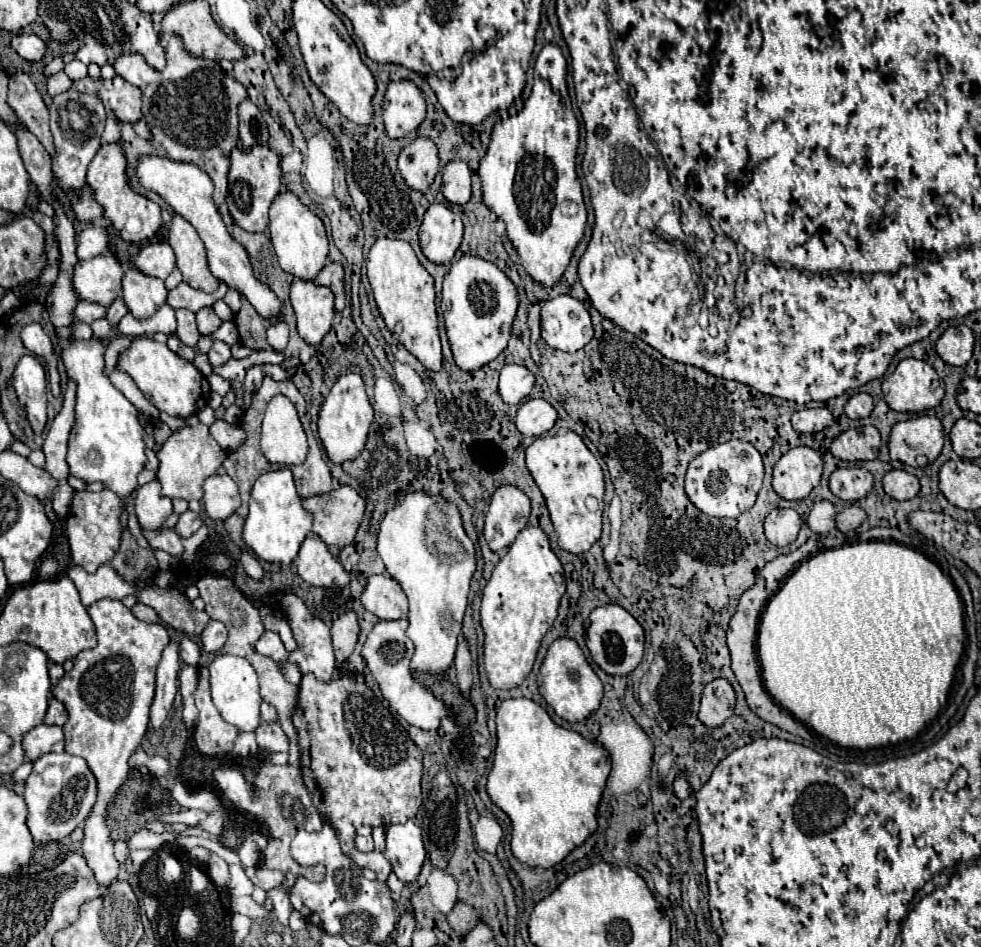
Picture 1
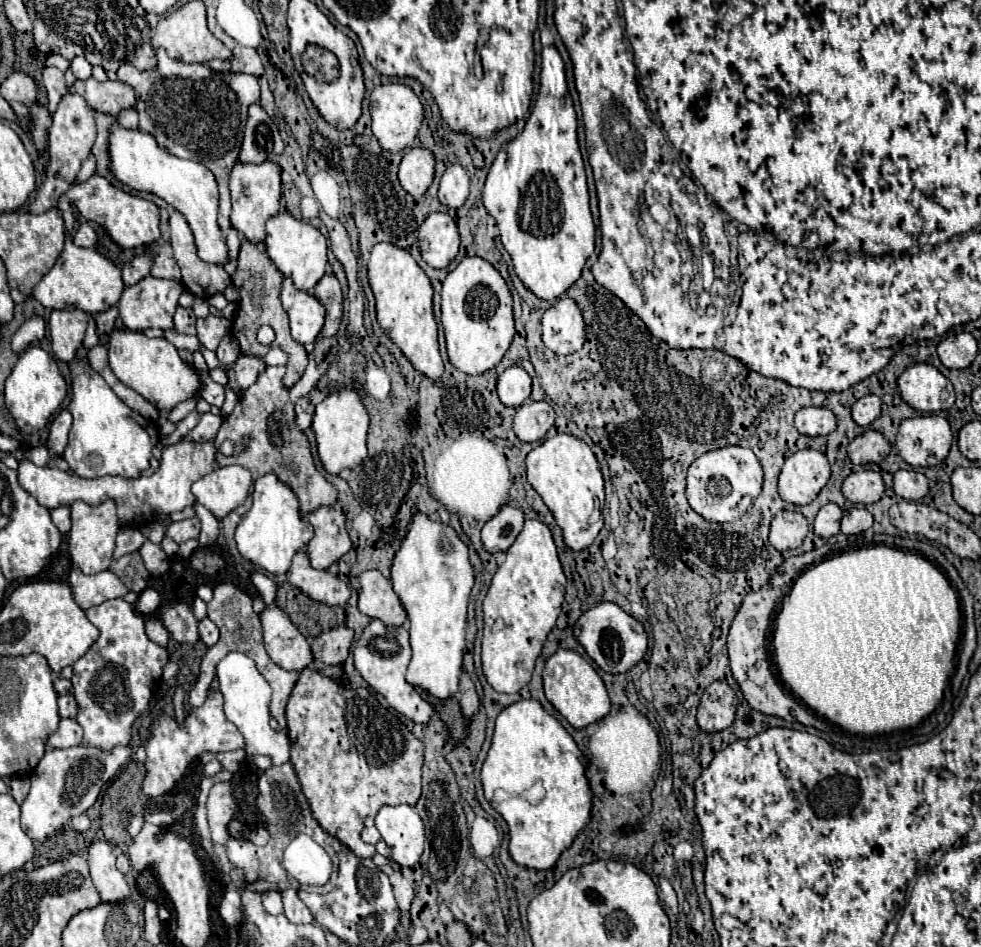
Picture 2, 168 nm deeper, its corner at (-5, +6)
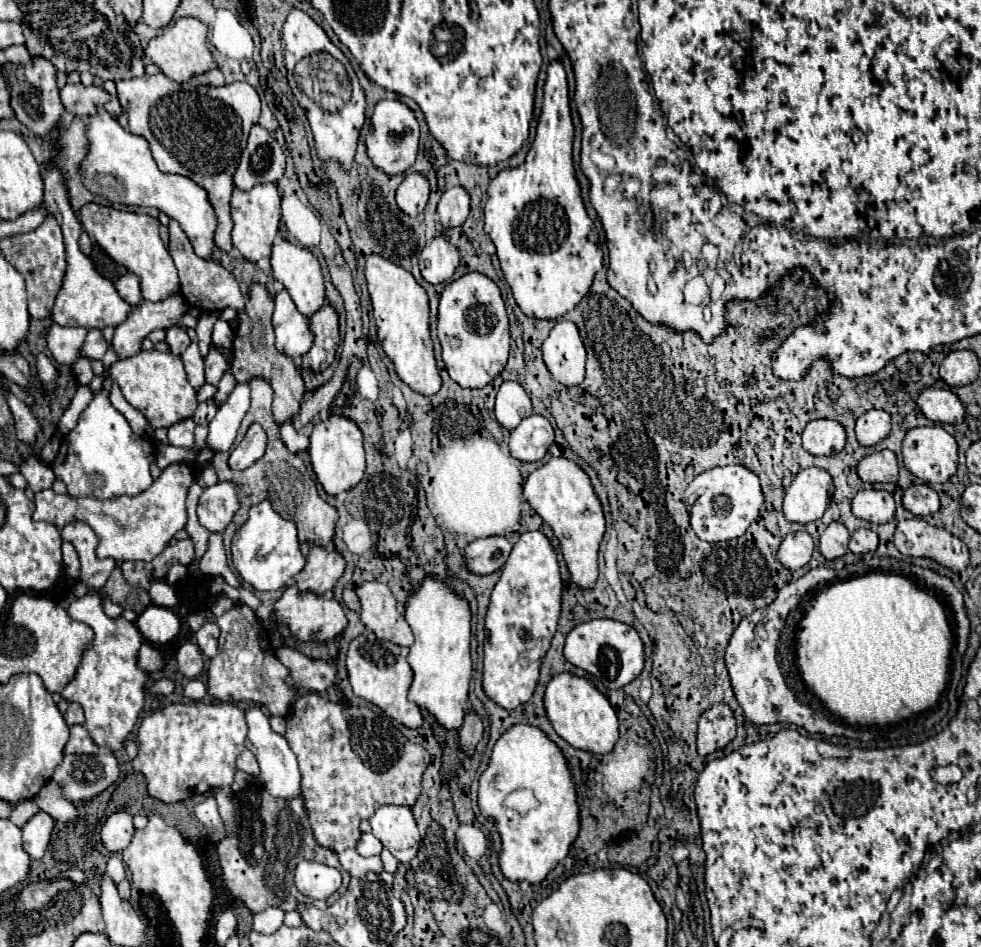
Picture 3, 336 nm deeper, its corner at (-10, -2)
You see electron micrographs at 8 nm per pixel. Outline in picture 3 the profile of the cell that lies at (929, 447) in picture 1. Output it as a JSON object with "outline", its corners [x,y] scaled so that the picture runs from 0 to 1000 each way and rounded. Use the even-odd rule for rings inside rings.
{"outline":[[[959,449],[933,451],[920,464],[920,489],[943,510],[963,510],[976,497],[976,466]]]}

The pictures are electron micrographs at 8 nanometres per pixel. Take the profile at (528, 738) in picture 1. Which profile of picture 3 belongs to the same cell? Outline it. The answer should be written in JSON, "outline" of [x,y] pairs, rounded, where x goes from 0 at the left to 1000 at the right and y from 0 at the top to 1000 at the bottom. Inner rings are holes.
{"outline":[[[523,766],[509,778],[496,812],[488,820],[486,848],[490,861],[501,865],[511,882],[509,918],[519,930],[549,935],[578,905],[590,880],[590,850],[578,804],[570,789],[547,768]],[[531,833],[541,833],[547,844],[547,852],[535,861],[515,852],[515,842]]]}

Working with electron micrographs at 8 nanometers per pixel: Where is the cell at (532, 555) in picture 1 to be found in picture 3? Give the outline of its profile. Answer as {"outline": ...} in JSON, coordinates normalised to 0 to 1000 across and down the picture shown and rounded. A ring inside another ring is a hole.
{"outline":[[[549,561],[533,563],[511,601],[494,649],[494,664],[498,673],[492,694],[492,730],[501,740],[517,751],[541,738],[547,725],[549,698],[539,704],[531,704],[529,690],[545,683],[547,679],[551,679],[551,685],[558,687],[572,647],[572,622],[570,595],[560,569]]]}

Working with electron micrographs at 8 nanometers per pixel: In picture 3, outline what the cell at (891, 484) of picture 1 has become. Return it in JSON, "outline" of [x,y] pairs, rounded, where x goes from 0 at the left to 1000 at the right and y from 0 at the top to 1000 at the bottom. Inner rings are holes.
{"outline":[[[939,510],[939,512],[929,512],[920,521],[920,535],[935,546],[943,546],[947,542],[957,540],[959,531],[957,531],[957,523],[947,512]]]}

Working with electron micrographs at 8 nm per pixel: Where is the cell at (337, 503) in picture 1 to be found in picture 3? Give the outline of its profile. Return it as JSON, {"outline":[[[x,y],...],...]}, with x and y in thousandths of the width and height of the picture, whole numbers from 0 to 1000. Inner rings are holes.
{"outline":[[[309,573],[307,584],[311,586],[313,595],[311,601],[301,607],[305,626],[319,624],[321,628],[331,628],[337,624],[352,603],[352,590],[341,580],[317,578],[317,573]]]}

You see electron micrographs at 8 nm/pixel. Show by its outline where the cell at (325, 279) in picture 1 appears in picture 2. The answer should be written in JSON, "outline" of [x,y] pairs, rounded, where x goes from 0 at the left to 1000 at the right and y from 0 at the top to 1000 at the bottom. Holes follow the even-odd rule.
{"outline":[[[332,288],[324,301],[318,305],[324,316],[328,316],[328,322],[332,324],[332,341],[328,345],[328,354],[336,356],[345,350],[345,343],[349,339],[349,303],[340,288]]]}

